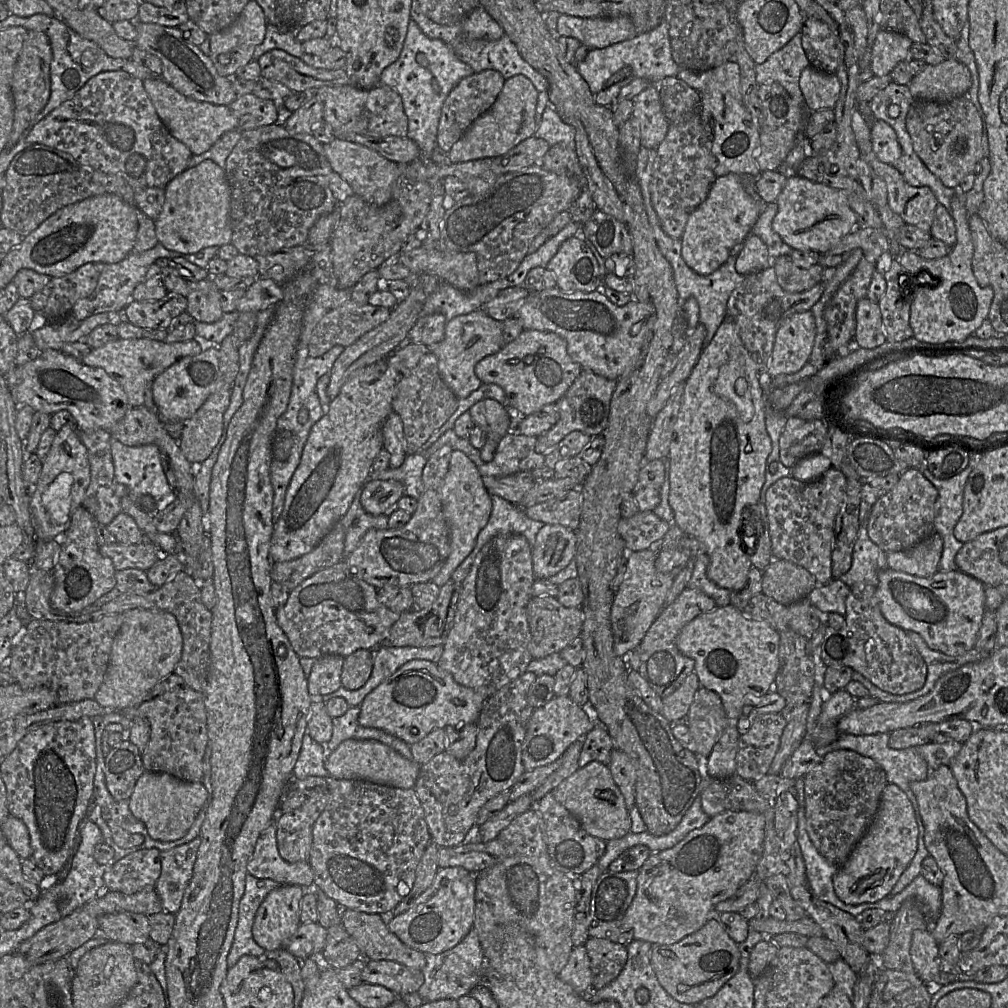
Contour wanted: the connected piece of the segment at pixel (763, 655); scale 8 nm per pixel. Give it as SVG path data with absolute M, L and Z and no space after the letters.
M729 604L701 614L685 625L677 637L676 644L683 655L694 660L694 672L698 676L700 686L720 696L726 713L726 725L721 737L708 758L702 760L704 773L711 778L730 777L736 774L736 757L740 737L738 720L743 716L742 709L745 705L770 692L774 687L779 667L780 633L767 622L748 618L737 607Z

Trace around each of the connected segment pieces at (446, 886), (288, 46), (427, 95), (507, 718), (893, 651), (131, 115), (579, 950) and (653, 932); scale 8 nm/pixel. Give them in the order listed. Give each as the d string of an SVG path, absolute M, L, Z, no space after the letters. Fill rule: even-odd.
M463 867L439 868L432 884L413 905L387 922L403 943L424 953L438 954L457 945L473 928L476 879Z
M267 24L263 42L255 49L252 60L257 61L264 53L280 49L301 58L304 54L302 45L295 38L296 29L281 30L280 26Z
M413 19L409 21L407 35L400 56L383 70L379 83L393 88L400 95L404 112L408 119L407 138L414 141L419 147L422 154L420 159L430 160L430 156L438 149L437 132L442 105L446 97L460 80L473 73L473 69L461 61L445 42L440 39L429 38Z
M526 671L485 701L477 721L476 745L464 760L458 760L445 751L420 766L414 790L424 810L431 841L439 848L456 847L468 842L472 831L478 828L475 822L481 808L497 795L509 791L526 772L522 762L522 745L535 710L528 702L528 692L537 677L533 672Z
M859 584L850 588L845 601L845 623L840 629L827 625L821 644L821 662L826 666L847 666L862 674L881 690L894 695L903 695L920 690L926 681L927 666L907 632L891 623L883 616L877 597L877 587Z
M105 71L89 79L71 98L29 128L25 140L29 144L43 144L65 152L80 164L95 170L121 176L134 191L149 187L165 188L168 182L187 169L192 155L170 134L156 114L143 81L124 71Z
M585 945L574 946L569 960L560 972L559 977L581 996L592 990L590 959Z
M724 811L711 817L703 827L691 831L674 847L661 852L652 853L638 871L636 894L623 918L623 930L631 931L633 939L635 940L647 941L653 945L671 945L700 930L711 917L718 920L718 913L714 910L716 904L730 898L740 886L745 884L751 877L756 876L756 867L763 853L764 837L765 817L763 814L748 811Z

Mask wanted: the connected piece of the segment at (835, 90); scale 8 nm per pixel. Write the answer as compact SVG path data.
M808 66L800 75L799 87L807 111L834 109L840 92L840 82L835 74L821 73Z

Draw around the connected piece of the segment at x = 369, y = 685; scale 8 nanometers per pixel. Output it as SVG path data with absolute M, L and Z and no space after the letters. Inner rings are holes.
M380 645L375 649L375 658L372 673L367 682L357 690L348 690L341 686L337 691L325 696L344 698L350 707L360 706L364 698L385 679L390 677L402 665L411 660L428 660L435 664L441 658L443 645L428 647L399 646L388 647Z

